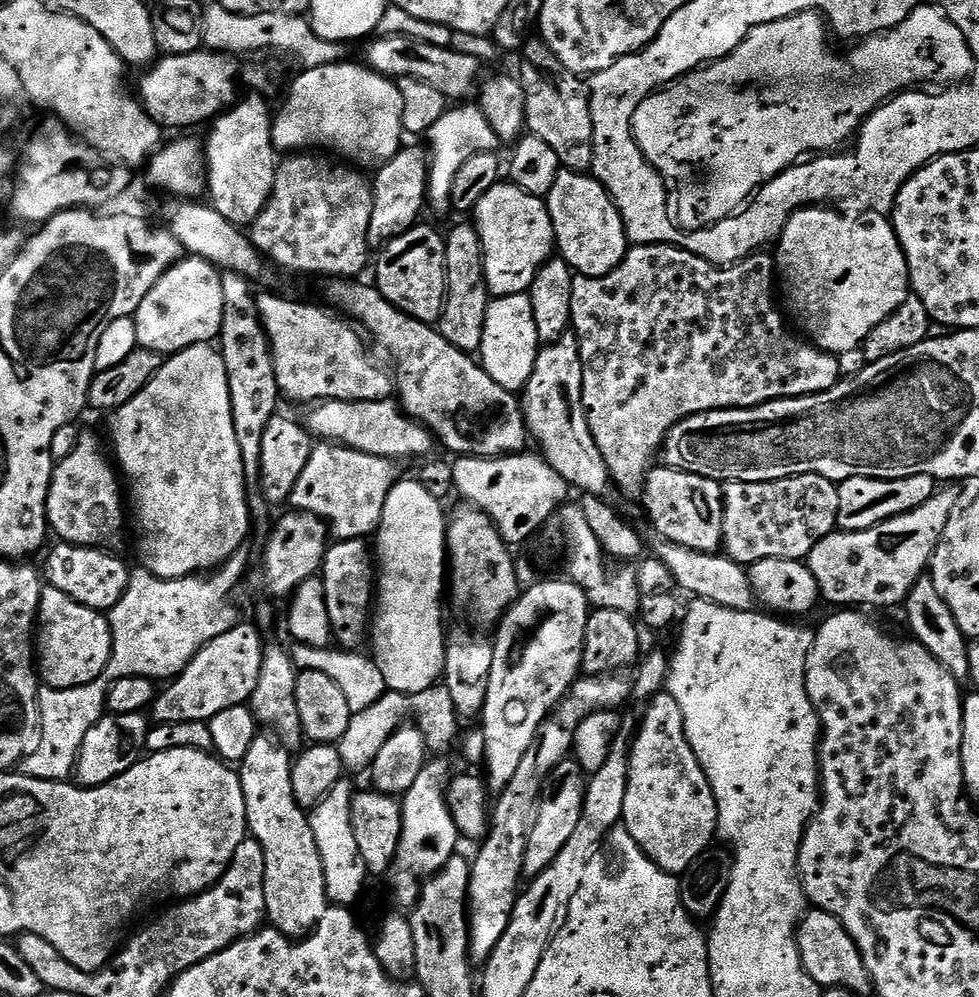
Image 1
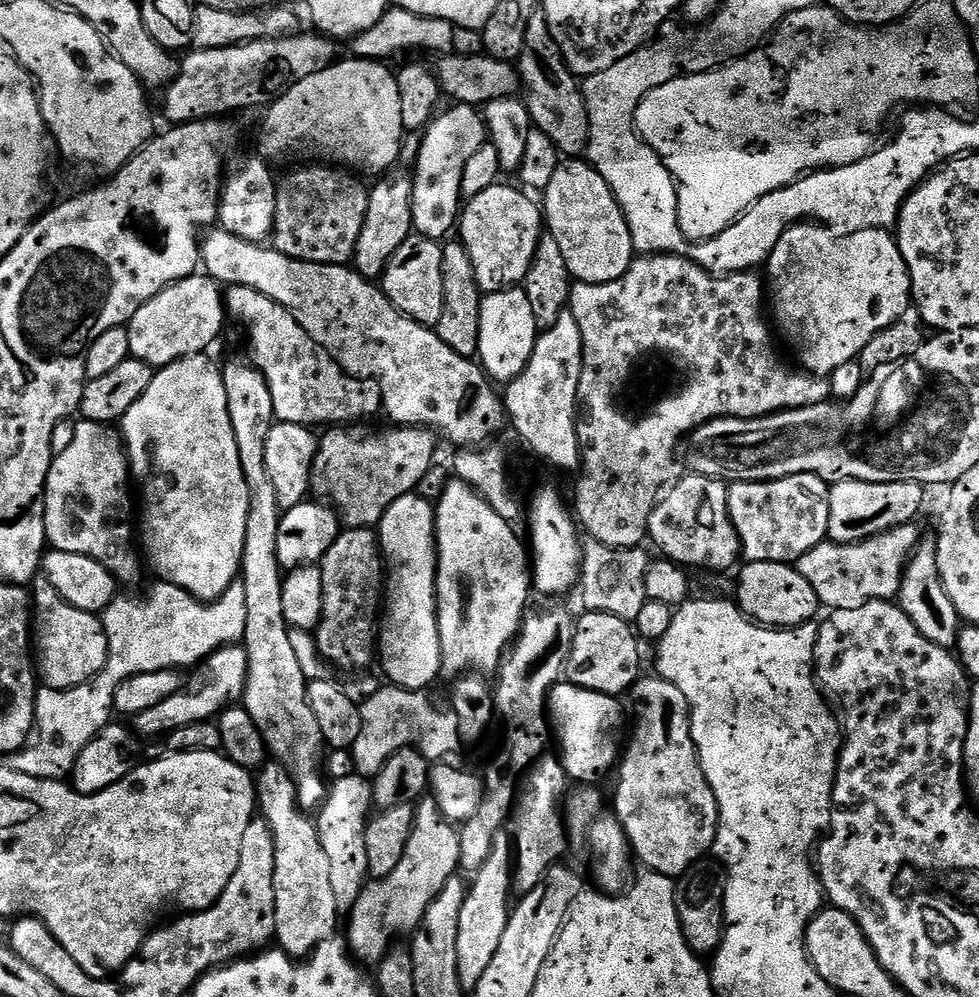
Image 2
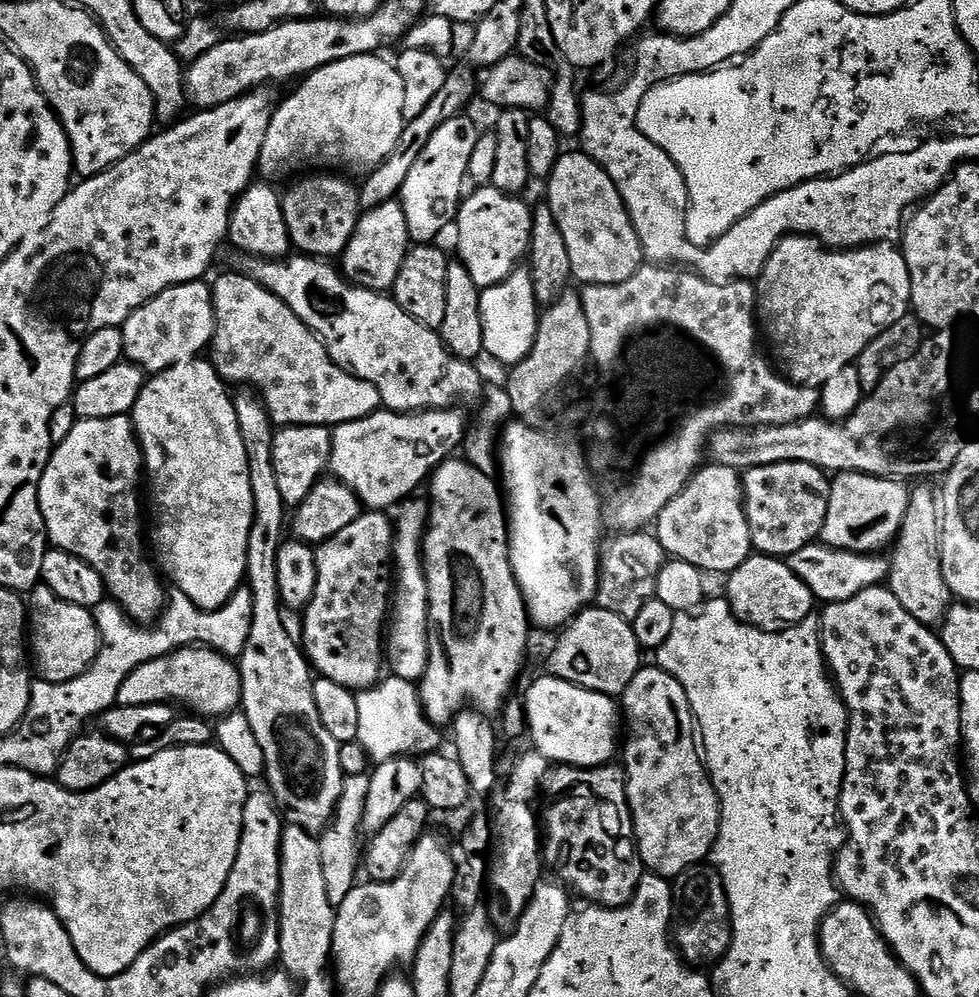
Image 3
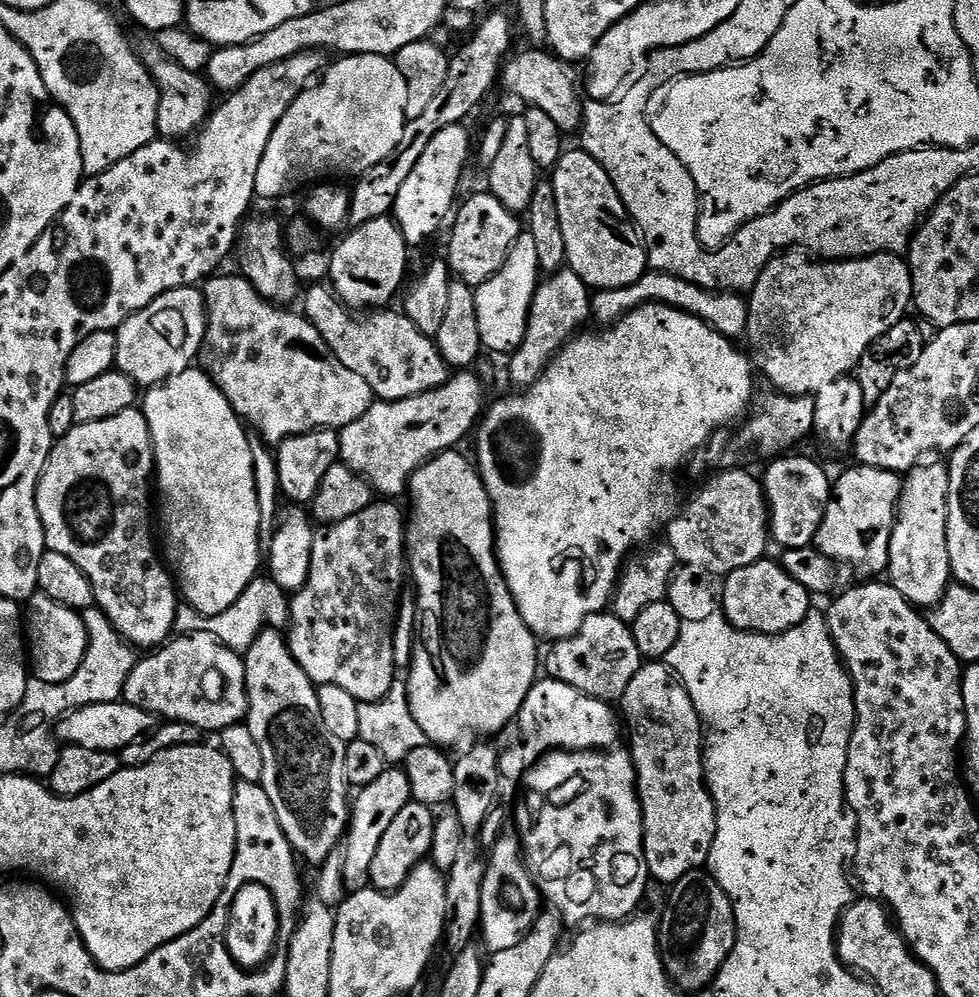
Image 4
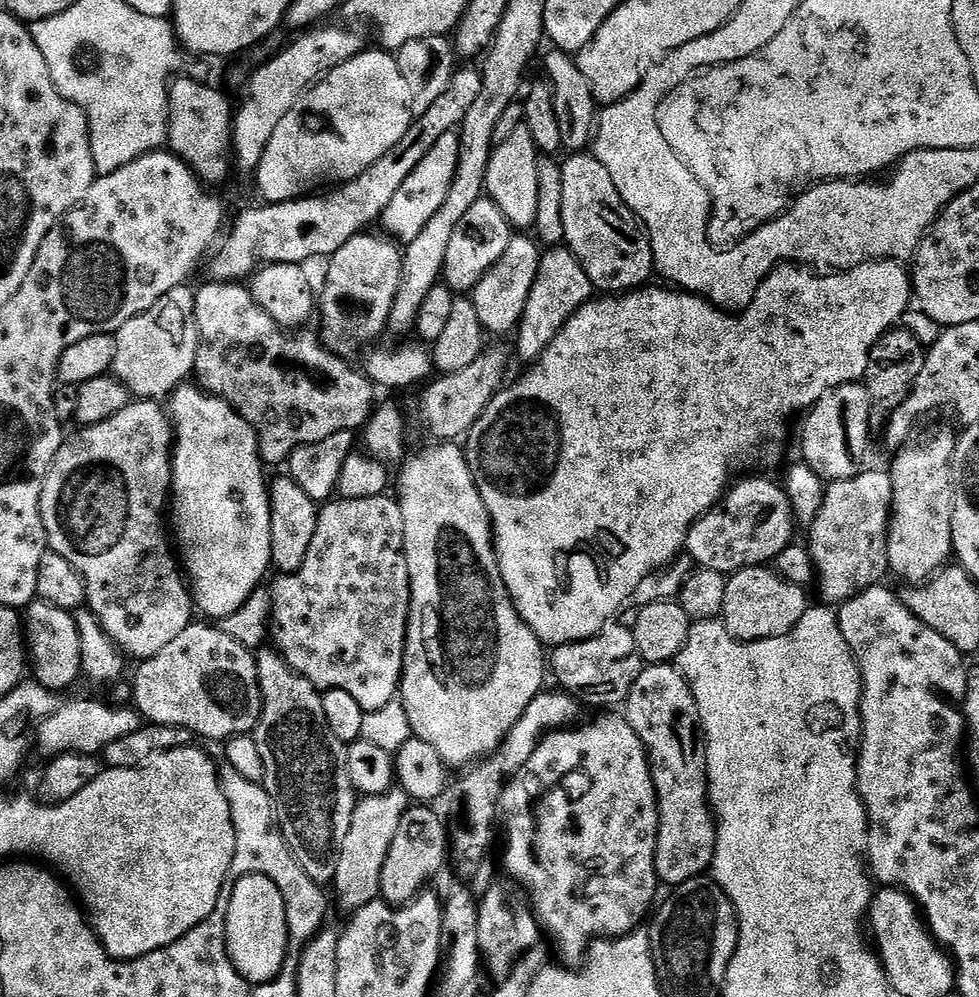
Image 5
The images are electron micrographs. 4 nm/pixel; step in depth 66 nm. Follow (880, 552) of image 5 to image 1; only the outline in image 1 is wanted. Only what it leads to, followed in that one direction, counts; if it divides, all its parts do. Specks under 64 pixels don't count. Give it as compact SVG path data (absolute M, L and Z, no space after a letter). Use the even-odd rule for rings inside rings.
M918 474L914 478L879 480L878 478L850 478L839 481L838 516L836 526L842 532L870 530L878 522L886 522L903 512L909 512L927 502L938 490L938 482L933 476Z

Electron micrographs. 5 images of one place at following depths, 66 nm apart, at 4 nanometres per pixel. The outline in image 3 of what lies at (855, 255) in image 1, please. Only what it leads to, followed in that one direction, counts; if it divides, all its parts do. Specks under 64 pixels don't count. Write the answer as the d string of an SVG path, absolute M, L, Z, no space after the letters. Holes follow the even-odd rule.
M785 236L770 254L762 274L755 281L756 314L759 327L772 343L775 363L794 384L820 388L833 374L848 364L856 364L860 355L894 322L909 315L912 302L910 274L903 251L891 243L869 244L855 250L833 250L815 236Z

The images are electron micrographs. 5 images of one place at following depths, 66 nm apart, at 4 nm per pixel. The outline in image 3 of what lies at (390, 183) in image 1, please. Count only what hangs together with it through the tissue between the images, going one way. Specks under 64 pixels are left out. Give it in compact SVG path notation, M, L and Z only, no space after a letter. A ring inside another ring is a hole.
M399 199L367 209L361 215L358 226L344 251L342 257L344 277L360 288L387 293L398 278L398 270L402 270L402 262L408 256L409 247L406 214Z

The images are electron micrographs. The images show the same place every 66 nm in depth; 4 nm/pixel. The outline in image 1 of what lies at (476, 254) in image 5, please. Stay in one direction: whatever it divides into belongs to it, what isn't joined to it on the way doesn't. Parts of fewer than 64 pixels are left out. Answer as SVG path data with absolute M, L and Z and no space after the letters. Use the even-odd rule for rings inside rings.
M498 182L477 202L474 209L474 227L484 255L486 286L493 297L522 295L532 287L538 270L553 255L556 235L547 203L541 197L530 194L511 182Z

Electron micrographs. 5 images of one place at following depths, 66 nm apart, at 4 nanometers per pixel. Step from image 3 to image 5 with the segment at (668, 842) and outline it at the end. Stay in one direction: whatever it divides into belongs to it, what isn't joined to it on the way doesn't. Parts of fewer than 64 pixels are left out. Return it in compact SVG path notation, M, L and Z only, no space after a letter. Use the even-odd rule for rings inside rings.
M649 664L638 674L622 712L643 742L652 771L660 815L656 879L661 885L685 884L711 869L716 849L717 823L708 803L706 746L694 694L679 668Z

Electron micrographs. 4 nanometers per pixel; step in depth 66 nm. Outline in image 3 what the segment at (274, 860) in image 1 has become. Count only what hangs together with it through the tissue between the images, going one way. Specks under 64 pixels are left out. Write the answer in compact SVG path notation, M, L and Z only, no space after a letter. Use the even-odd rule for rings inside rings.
M288 824L280 843L280 958L279 967L293 980L316 980L333 959L336 909L326 898L322 874L322 850L315 835L296 824Z

